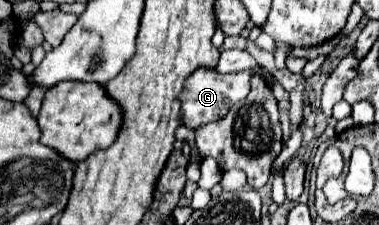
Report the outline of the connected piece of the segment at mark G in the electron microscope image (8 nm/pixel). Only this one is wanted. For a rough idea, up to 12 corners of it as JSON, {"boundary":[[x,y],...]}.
{"boundary":[[197,69],[181,95],[185,127],[221,119],[249,93],[249,71]]}

